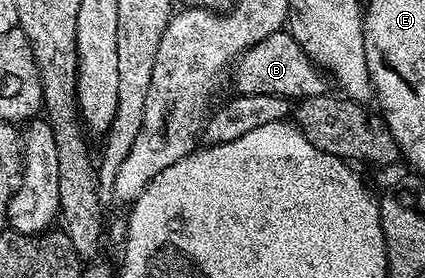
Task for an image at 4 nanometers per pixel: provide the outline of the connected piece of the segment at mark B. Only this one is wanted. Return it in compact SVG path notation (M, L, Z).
M280 31L261 39L252 49L247 49L235 62L236 90L239 93L260 93L261 95L281 95L288 99L319 97L328 92L329 77L315 64L315 60L299 46L290 32Z

